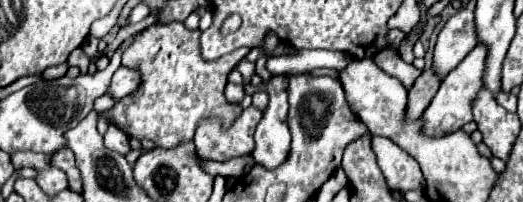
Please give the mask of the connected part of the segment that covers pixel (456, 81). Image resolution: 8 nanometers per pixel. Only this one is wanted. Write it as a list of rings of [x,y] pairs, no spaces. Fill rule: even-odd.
[[[478,44],[454,70],[450,70],[446,74],[438,94],[434,96],[434,100],[430,102],[430,106],[422,114],[426,134],[444,136],[444,134],[450,132],[450,120],[452,120],[452,132],[460,130],[464,124],[468,124],[472,120],[472,102],[474,102],[476,94],[484,88],[482,76],[484,76],[484,70],[486,70],[486,56],[488,56],[488,46]],[[450,114],[452,114],[452,118],[450,118]]]

